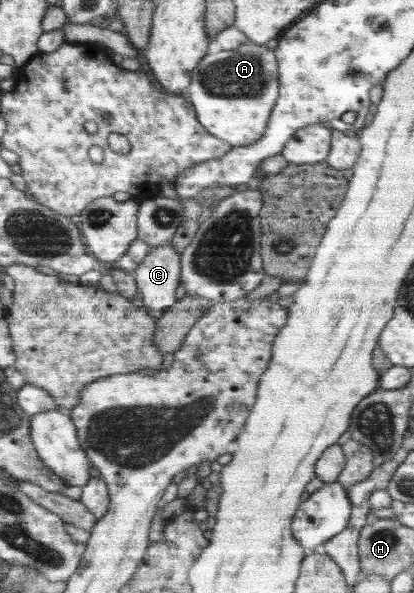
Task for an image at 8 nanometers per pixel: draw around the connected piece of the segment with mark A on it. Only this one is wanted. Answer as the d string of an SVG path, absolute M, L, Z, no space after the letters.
M248 41L237 49L207 54L207 59L195 67L195 83L190 83L185 96L193 104L200 123L209 133L232 146L250 146L261 139L278 98L277 68L274 51Z

